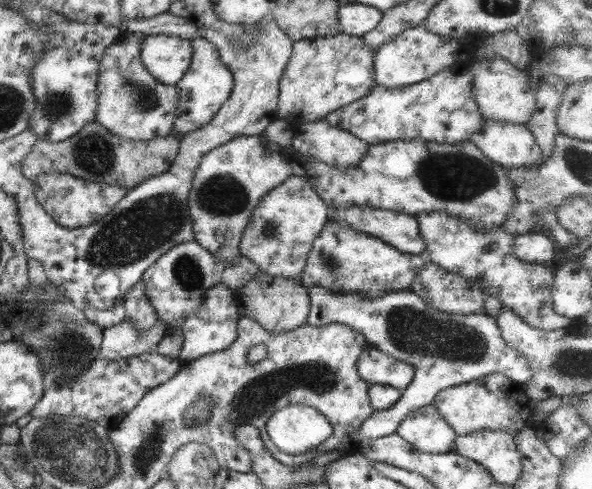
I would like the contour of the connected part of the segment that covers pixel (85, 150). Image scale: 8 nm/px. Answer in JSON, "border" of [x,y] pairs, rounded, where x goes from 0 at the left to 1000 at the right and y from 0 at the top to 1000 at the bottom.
{"border":[[[150,249],[133,272],[105,290],[64,286],[56,309],[42,321],[35,350],[44,366],[59,368],[71,356],[115,356],[150,372],[184,376],[223,389],[240,370],[272,360],[287,348],[304,303],[297,274],[264,280],[252,288],[203,282],[177,264],[167,249]]]}

